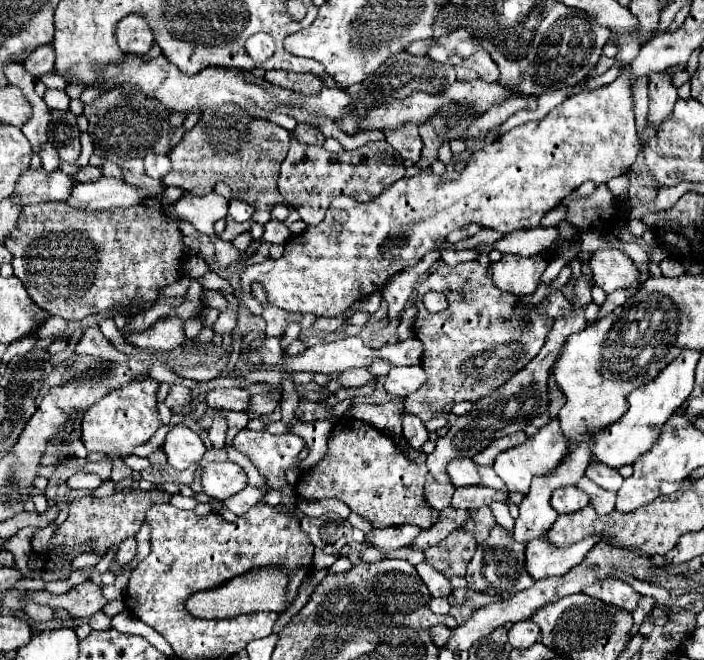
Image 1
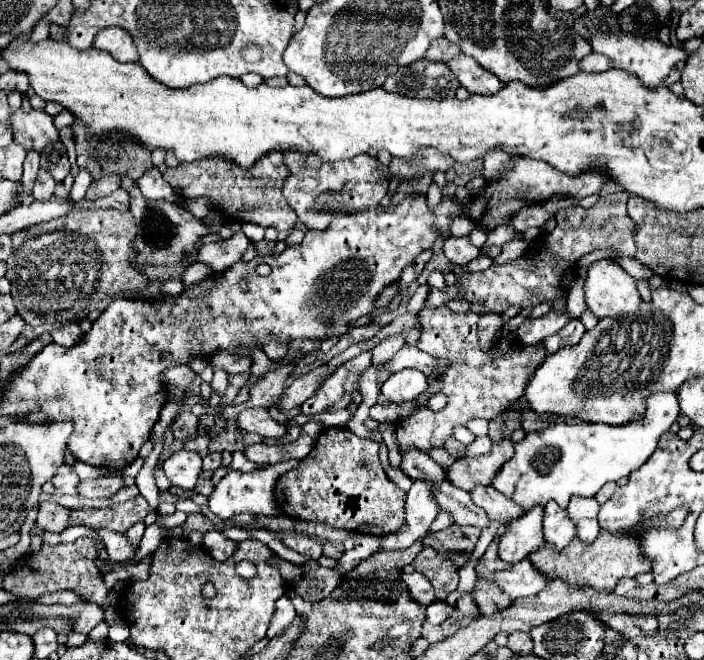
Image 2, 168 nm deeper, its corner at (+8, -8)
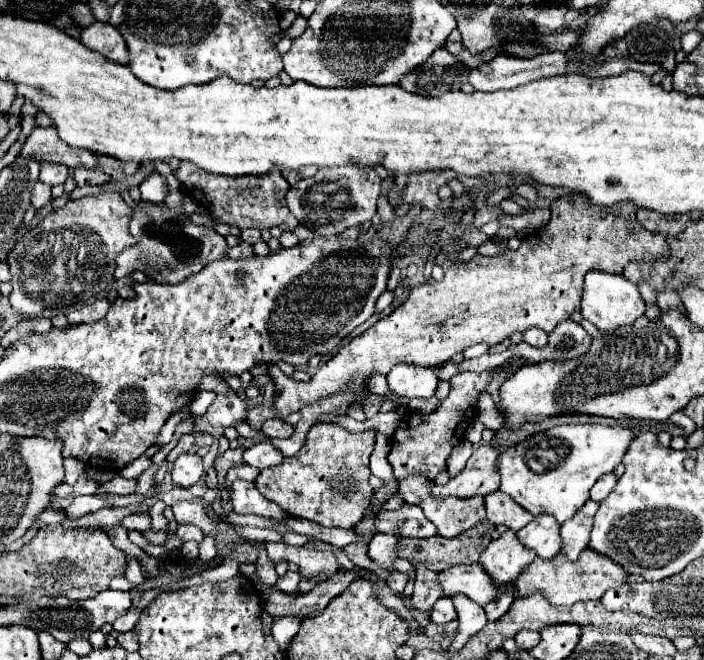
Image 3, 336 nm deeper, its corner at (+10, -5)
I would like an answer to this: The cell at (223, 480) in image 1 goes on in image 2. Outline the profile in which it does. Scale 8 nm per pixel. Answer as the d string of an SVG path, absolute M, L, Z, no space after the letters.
M288 460L288 462L280 462L280 464L274 464L270 468L262 468L262 470L256 470L256 472L236 472L236 470L228 470L228 476L220 478L214 486L214 492L208 496L208 508L228 520L230 516L234 514L240 514L240 512L250 512L250 514L276 514L274 508L276 508L276 502L274 502L274 484L276 480L288 472L298 467L300 460Z

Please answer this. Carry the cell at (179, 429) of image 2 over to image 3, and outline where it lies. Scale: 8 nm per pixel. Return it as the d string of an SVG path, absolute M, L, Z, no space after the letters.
M182 435L182 439L176 443L176 447L166 455L166 461L168 463L174 463L178 455L188 453L192 447L194 447L194 435Z

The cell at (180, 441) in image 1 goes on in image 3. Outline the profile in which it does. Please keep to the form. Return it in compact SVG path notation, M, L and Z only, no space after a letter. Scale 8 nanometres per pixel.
M184 453L176 459L174 469L172 469L172 481L178 487L192 487L194 483L200 481L204 473L202 467L202 457L198 457L196 453Z

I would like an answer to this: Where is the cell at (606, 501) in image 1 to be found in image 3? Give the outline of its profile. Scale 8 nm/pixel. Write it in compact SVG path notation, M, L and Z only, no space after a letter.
M588 501L572 519L568 519L560 525L560 537L562 537L562 551L560 553L564 553L564 557L568 561L576 561L580 551L586 549L596 509L598 509L598 503Z

